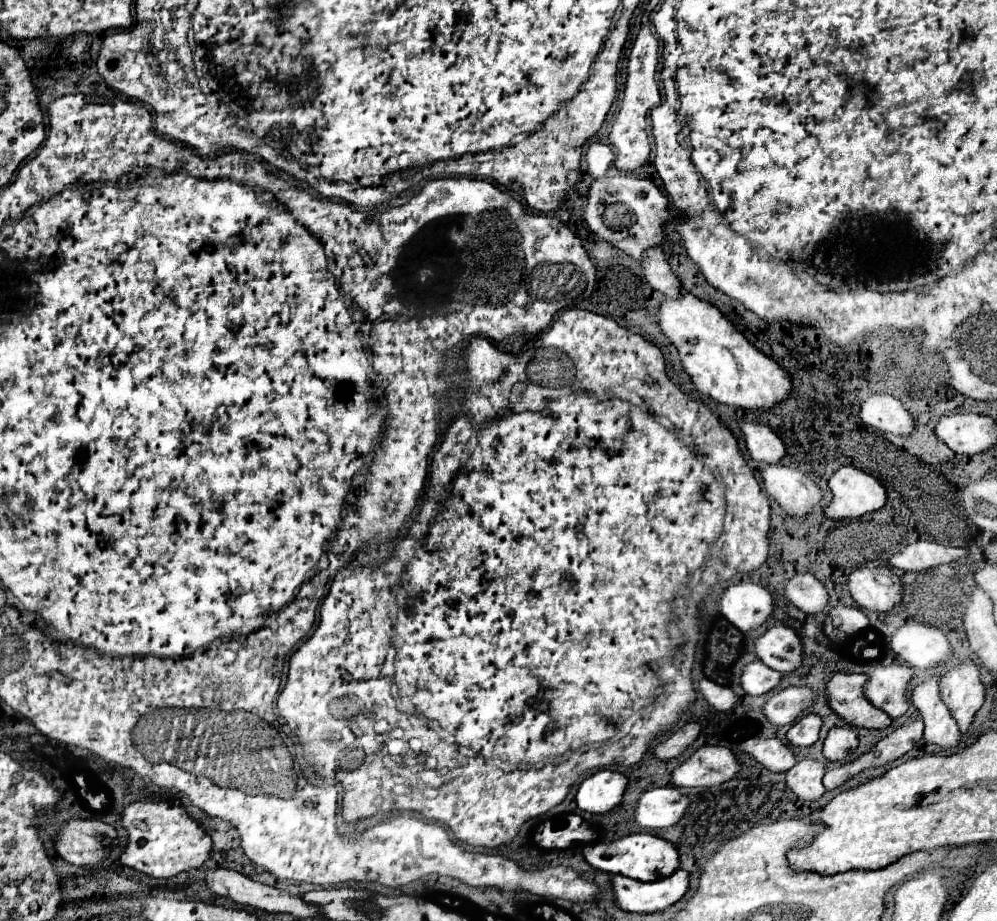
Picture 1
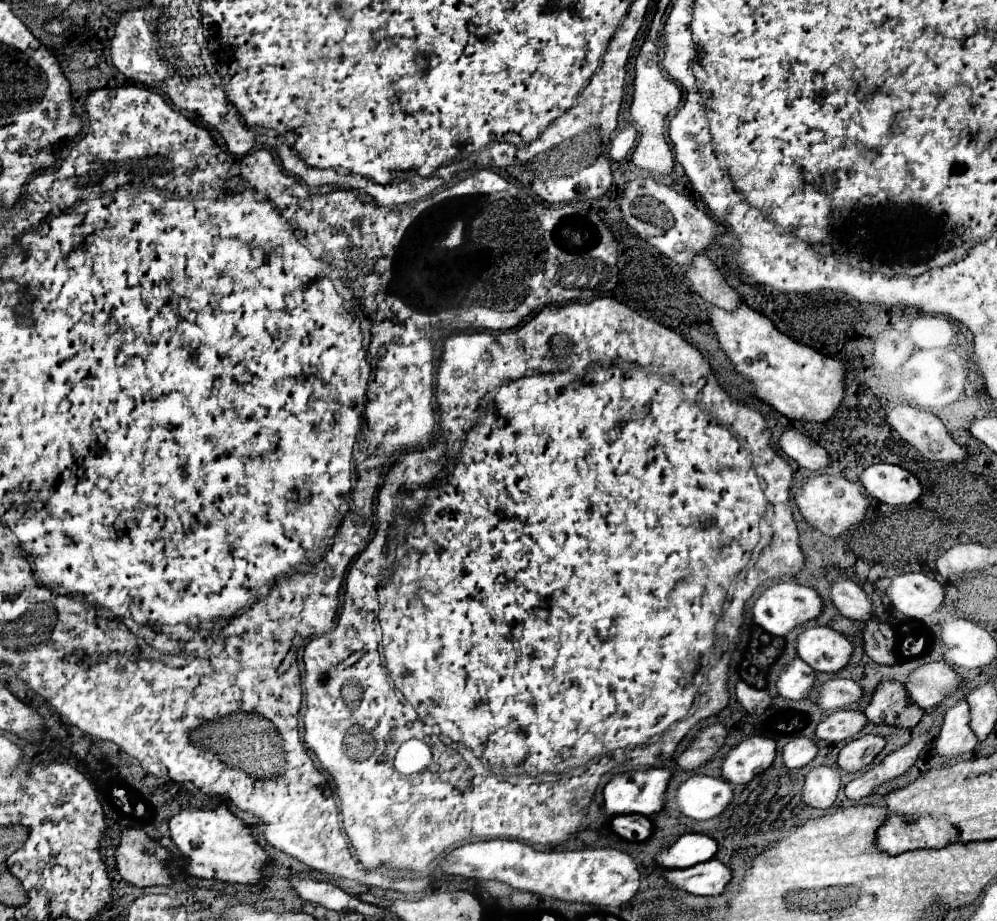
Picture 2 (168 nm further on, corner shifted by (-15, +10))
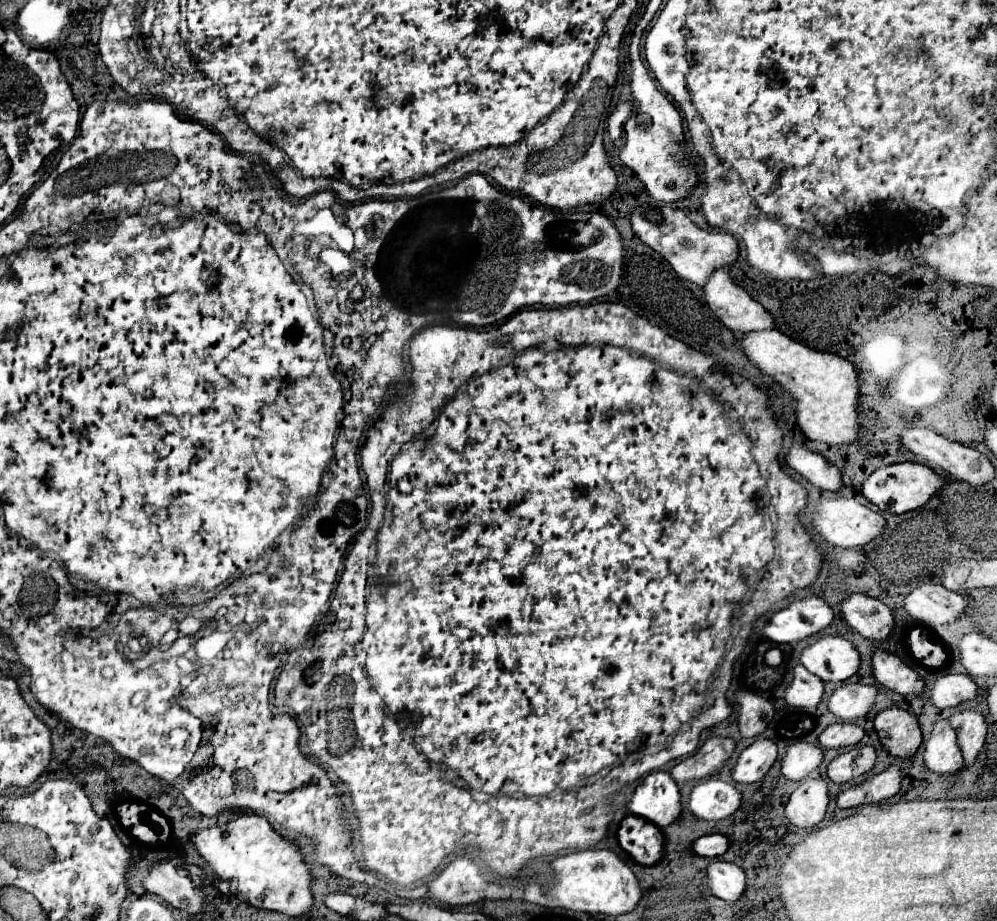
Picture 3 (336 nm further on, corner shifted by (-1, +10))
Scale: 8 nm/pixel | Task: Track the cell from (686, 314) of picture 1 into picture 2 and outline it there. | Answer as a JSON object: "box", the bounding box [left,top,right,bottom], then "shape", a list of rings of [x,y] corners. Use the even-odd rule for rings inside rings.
{"box":[710,304,848,424],"shape":[[[740,304],[736,312],[726,312],[712,306],[710,320],[722,350],[736,366],[736,372],[752,380],[758,398],[772,404],[790,420],[822,424],[836,418],[846,390],[848,370],[844,362],[790,340],[786,334],[776,330],[770,318],[758,314],[746,304]]]}

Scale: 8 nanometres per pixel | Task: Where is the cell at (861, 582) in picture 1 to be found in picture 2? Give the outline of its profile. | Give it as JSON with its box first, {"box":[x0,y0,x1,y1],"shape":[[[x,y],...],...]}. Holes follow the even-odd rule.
{"box":[888,572,946,618],"shape":[[[910,572],[892,578],[888,588],[892,606],[908,618],[924,618],[942,608],[946,586],[928,578],[926,574]]]}

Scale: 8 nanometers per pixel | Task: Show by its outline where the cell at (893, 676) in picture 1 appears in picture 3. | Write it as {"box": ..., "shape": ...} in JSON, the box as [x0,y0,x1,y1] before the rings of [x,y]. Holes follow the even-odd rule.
{"box":[932,674,978,708],"shape":[[[938,674],[932,684],[932,704],[936,708],[952,708],[976,696],[978,686],[968,674]]]}

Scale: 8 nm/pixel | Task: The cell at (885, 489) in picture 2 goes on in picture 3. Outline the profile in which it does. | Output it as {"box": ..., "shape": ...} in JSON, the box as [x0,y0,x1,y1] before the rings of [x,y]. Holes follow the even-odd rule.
{"box":[862,462,944,514],"shape":[[[902,462],[902,464],[892,464],[884,466],[876,472],[872,472],[864,484],[862,484],[862,496],[878,506],[884,512],[892,514],[902,514],[908,510],[916,510],[924,506],[940,488],[944,486],[944,478],[940,478],[936,472],[932,472],[928,466],[922,464],[912,464],[912,462]]]}

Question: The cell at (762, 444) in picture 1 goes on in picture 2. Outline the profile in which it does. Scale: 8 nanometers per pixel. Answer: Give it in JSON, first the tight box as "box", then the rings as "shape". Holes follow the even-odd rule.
{"box":[780,430,830,472],"shape":[[[786,430],[780,438],[780,446],[786,452],[786,456],[790,456],[792,460],[800,464],[800,468],[806,468],[810,472],[820,472],[830,466],[828,452],[820,444],[816,444],[812,438],[800,432]]]}

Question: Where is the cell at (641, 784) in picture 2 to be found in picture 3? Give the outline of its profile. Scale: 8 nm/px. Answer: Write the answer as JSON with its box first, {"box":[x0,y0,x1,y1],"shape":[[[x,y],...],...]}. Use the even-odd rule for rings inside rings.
{"box":[626,772,682,828],"shape":[[[650,772],[630,794],[626,808],[630,814],[664,828],[678,820],[682,812],[680,790],[668,772]]]}

